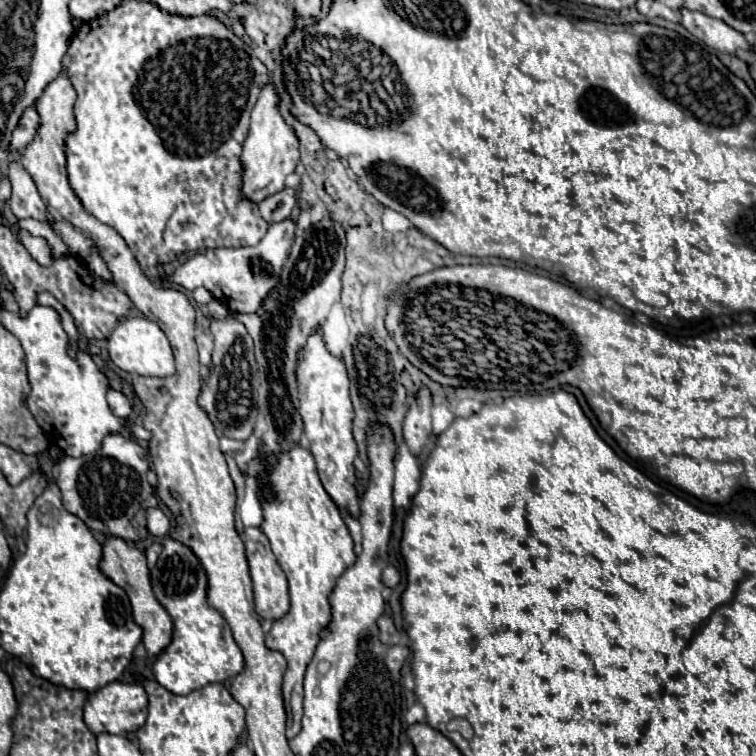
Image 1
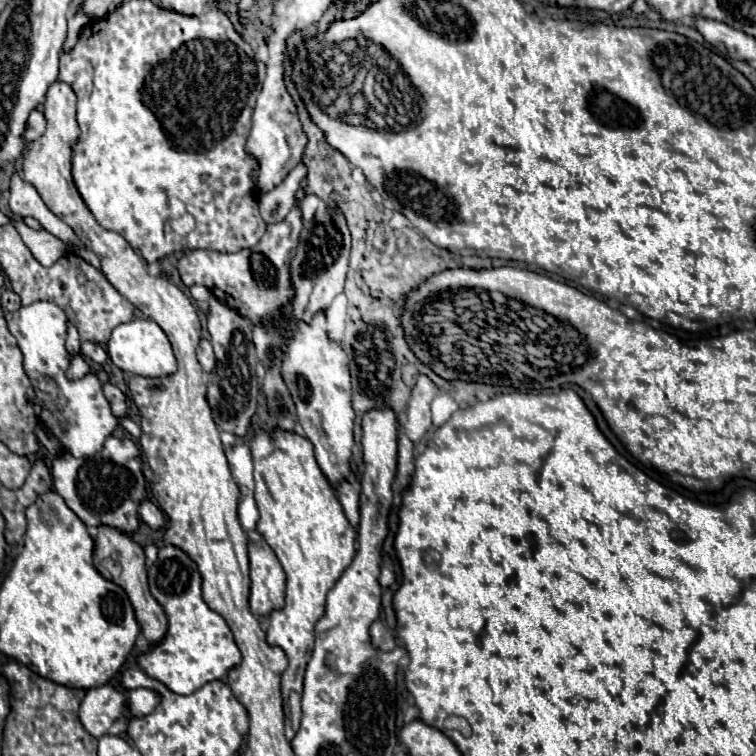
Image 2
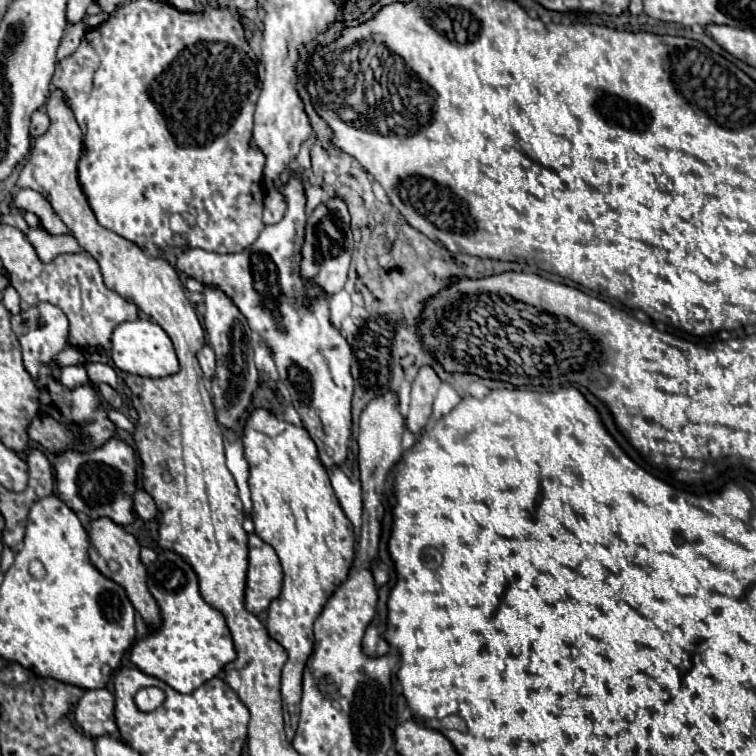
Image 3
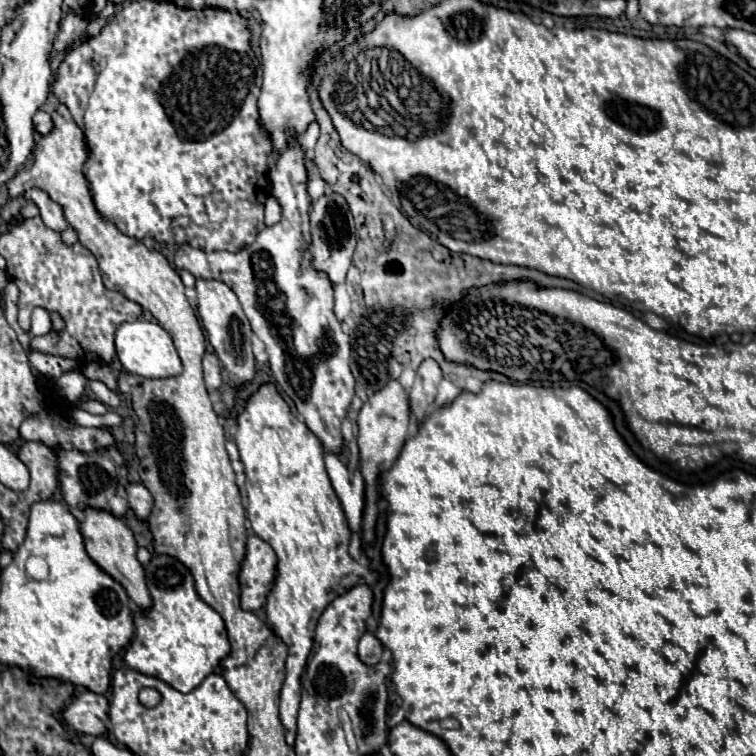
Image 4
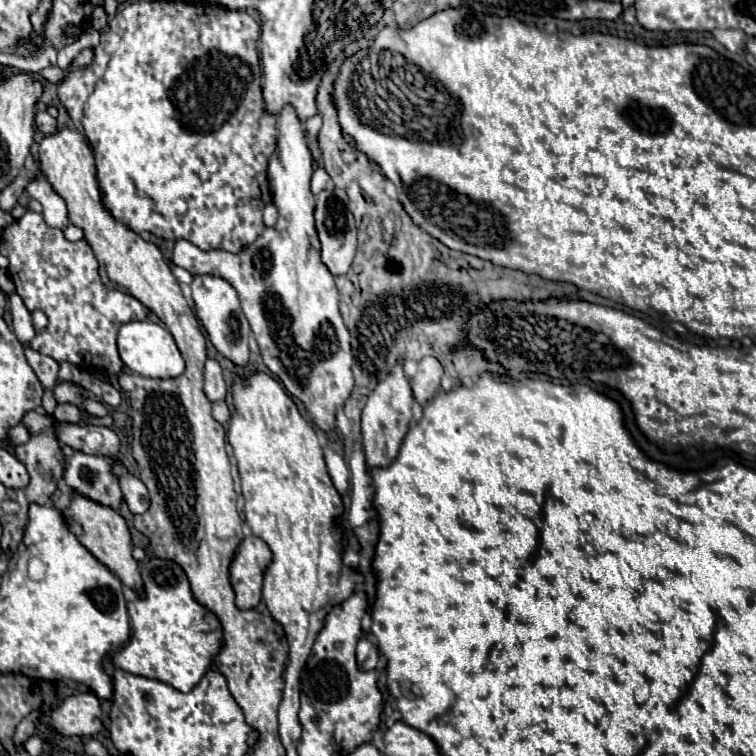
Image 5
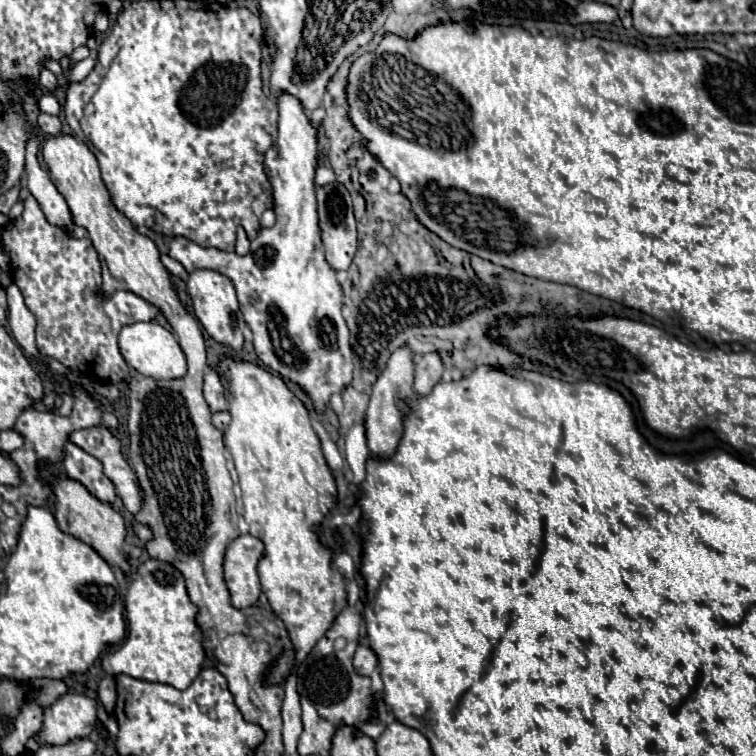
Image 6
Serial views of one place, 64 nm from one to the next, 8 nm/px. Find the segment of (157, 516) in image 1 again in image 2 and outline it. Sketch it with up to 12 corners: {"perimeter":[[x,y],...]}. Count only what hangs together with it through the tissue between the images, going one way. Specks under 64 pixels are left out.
{"perimeter":[[152,500],[140,504],[140,516],[152,530],[166,524],[162,510]]}

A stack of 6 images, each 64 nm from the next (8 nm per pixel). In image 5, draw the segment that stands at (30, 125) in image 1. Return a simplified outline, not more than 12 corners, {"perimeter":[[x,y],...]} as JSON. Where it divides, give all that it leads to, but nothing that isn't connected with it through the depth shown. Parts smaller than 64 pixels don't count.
{"perimeter":[[46,110],[36,112],[36,126],[42,134],[56,132],[56,120]]}

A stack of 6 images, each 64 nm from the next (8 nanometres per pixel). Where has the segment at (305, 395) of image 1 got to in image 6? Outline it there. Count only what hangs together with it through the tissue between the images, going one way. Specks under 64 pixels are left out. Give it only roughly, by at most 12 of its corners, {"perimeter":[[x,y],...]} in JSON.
{"perimeter":[[278,98],[276,224],[246,256],[176,236],[170,258],[232,280],[266,368],[326,412],[352,382],[324,260],[316,128]]}

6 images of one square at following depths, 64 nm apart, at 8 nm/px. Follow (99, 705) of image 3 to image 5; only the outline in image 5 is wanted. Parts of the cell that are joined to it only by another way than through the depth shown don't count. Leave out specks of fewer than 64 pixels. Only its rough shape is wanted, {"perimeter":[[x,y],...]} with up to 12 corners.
{"perimeter":[[92,692],[68,696],[50,712],[64,736],[94,736],[104,728]]}

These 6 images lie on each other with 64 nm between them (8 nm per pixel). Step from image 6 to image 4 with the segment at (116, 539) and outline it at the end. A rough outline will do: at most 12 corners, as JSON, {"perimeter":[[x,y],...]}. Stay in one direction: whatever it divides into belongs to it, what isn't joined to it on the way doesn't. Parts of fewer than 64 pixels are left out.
{"perimeter":[[84,512],[88,556],[146,612],[152,598],[130,528]]}

